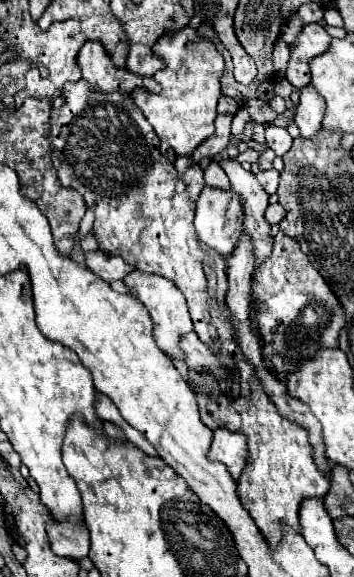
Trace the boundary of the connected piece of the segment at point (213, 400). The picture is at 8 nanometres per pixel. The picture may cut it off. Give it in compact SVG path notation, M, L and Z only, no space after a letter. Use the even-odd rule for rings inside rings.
M240 363L240 397L228 399L218 385L216 375L208 371L190 371L190 387L198 395L198 409L202 421L210 429L226 427L230 431L244 433L248 437L250 461L238 479L238 495L244 507L250 511L258 529L268 539L270 547L276 547L282 537L282 523L300 531L298 523L298 507L306 497L324 497L330 483L316 469L312 459L312 447L308 443L308 433L298 425L278 415L276 405L268 395L264 395L264 387L260 387L260 379L256 379L256 371L252 371L250 363Z

